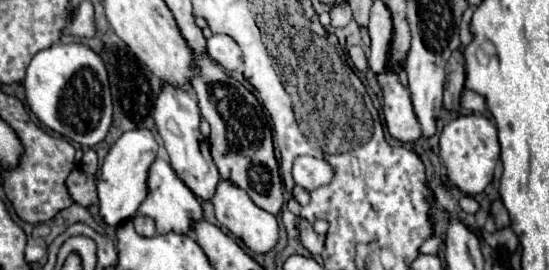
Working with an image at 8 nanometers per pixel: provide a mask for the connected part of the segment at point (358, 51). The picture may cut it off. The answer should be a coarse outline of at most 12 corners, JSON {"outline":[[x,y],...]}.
{"outline":[[360,46],[348,50],[358,70],[366,72],[368,60]]}

